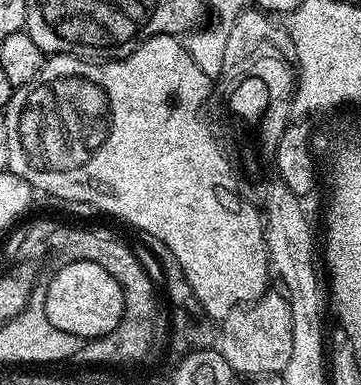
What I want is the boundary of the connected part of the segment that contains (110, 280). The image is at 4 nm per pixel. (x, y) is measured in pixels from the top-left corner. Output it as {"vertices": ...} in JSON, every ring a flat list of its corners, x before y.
{"vertices":[[70,261,61,268,43,290,45,313,61,331,83,339,98,338,114,331,123,318,123,293,118,281,98,263]]}

